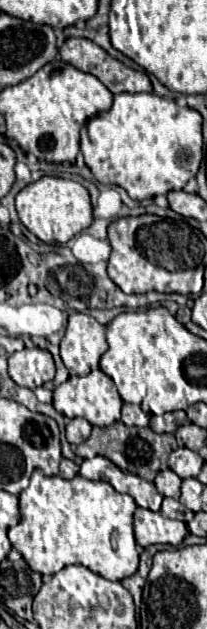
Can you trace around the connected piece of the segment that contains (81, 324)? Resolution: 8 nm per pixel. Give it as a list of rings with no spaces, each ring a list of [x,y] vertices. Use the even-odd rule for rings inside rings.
[[[85,313],[69,315],[65,337],[61,339],[61,359],[75,375],[99,369],[99,359],[107,351],[105,325]]]

